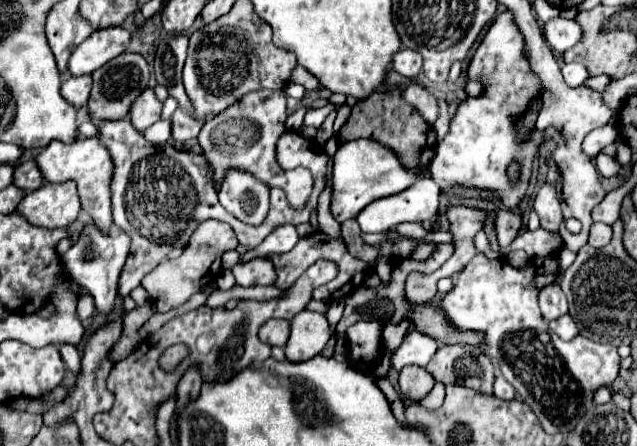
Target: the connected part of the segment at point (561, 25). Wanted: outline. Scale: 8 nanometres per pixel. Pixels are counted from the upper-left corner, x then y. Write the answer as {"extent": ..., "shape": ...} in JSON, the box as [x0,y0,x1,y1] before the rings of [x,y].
{"extent":[545,18,583,52],"shape":[[[555,18],[545,24],[545,38],[553,50],[565,52],[583,38],[583,28],[575,20]]]}

